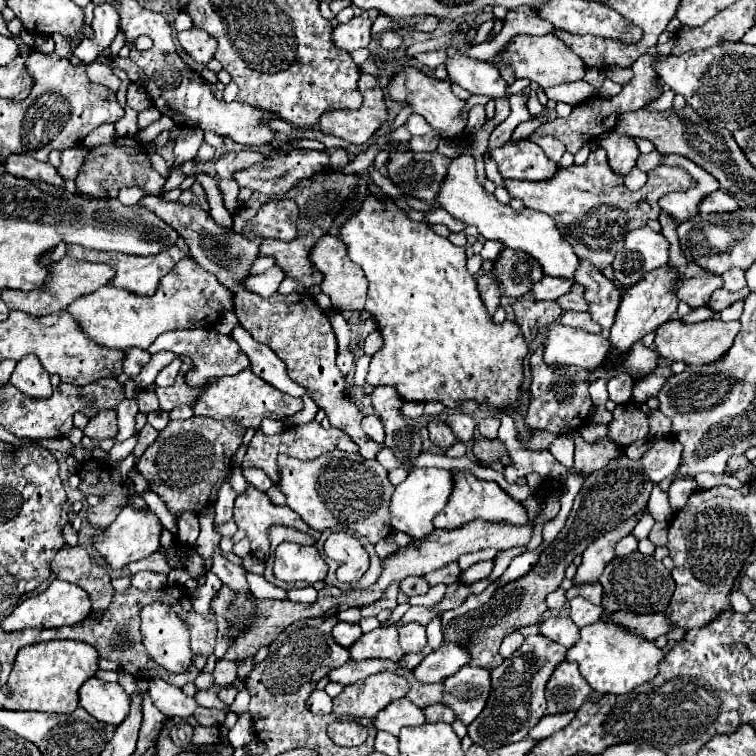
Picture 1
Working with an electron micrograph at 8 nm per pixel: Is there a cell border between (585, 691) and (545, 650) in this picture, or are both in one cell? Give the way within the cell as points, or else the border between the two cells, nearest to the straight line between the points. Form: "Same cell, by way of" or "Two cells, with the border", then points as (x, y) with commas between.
Two cells, with the border (546, 715), (546, 684), (548, 683), (549, 677), (556, 671), (556, 668), (559, 667), (559, 665), (562, 662), (564, 662), (565, 659)

